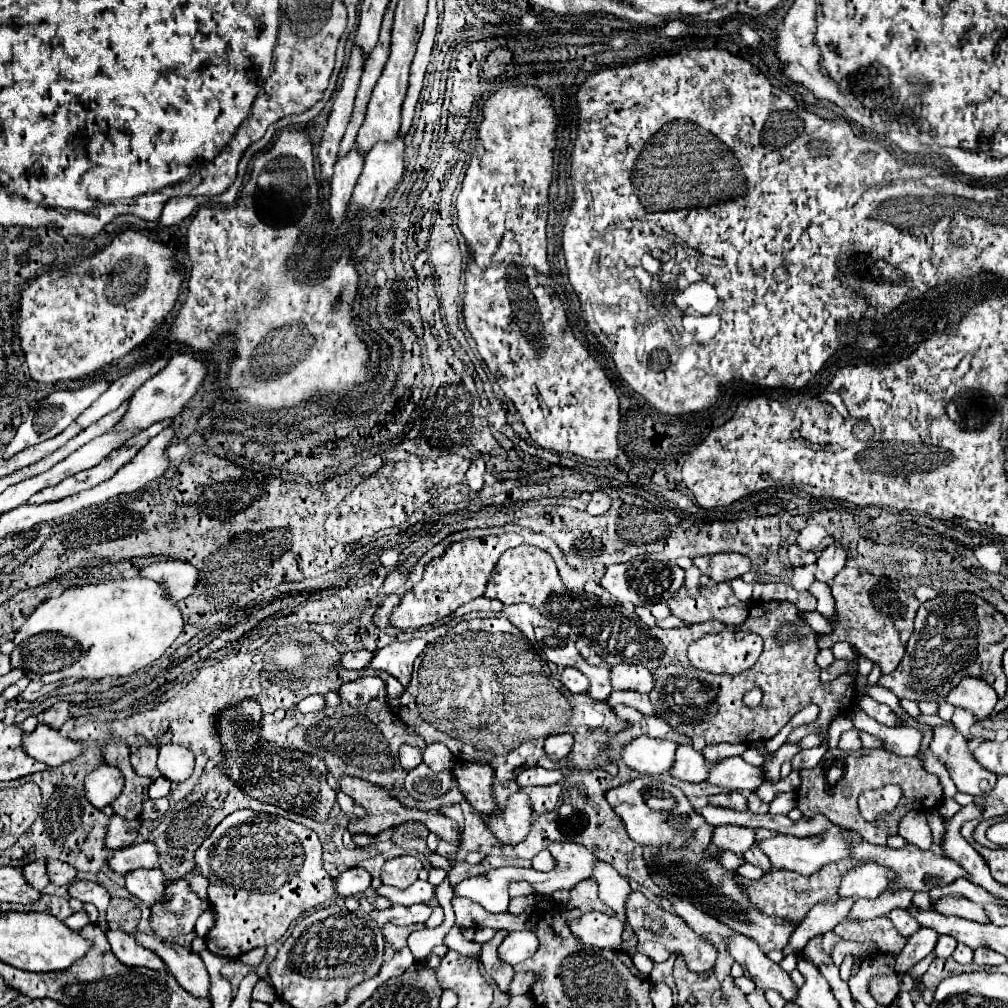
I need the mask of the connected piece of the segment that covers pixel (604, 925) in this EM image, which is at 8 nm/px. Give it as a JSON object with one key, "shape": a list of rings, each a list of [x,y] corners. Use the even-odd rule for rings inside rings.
{"shape":[[[588,912],[576,918],[568,928],[584,946],[620,950],[624,924],[616,916],[608,916],[604,912]]]}

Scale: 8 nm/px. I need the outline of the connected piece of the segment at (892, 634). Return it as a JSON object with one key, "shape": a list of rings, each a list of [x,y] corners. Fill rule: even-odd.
{"shape":[[[846,566],[838,576],[834,576],[834,582],[832,582],[832,596],[836,600],[836,610],[838,610],[838,622],[834,624],[834,632],[824,636],[828,638],[828,646],[824,644],[824,648],[830,648],[832,644],[836,642],[850,642],[858,652],[862,652],[864,656],[868,656],[872,662],[878,662],[880,668],[882,668],[882,674],[890,674],[902,660],[904,656],[904,642],[900,640],[900,628],[912,628],[914,624],[914,614],[920,606],[920,602],[908,594],[908,592],[902,592],[898,588],[898,584],[894,580],[880,580],[880,576],[874,576],[874,574],[868,574],[868,572],[860,572],[858,568],[850,568]]]}

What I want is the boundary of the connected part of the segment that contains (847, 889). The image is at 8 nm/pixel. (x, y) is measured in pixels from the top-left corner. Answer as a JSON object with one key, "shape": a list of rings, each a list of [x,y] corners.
{"shape":[[[864,864],[856,866],[842,876],[840,896],[858,896],[858,898],[878,898],[886,892],[896,878],[896,872],[880,866],[880,864]]]}

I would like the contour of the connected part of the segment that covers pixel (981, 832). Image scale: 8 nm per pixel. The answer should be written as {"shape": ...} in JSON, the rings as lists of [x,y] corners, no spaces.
{"shape":[[[990,818],[990,820],[984,820],[984,822],[980,822],[978,824],[978,828],[974,830],[974,840],[978,842],[978,844],[982,844],[982,846],[986,846],[986,848],[996,848],[988,838],[986,838],[986,830],[992,826],[992,824],[996,824],[996,822],[1000,822],[1000,820],[1006,820],[1006,818]]]}

